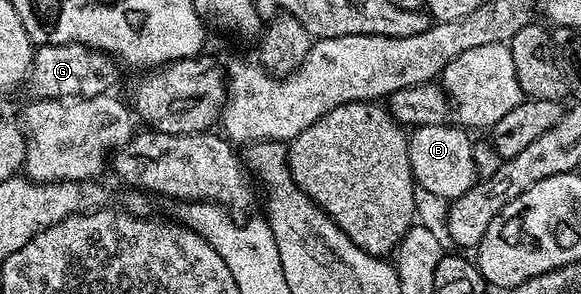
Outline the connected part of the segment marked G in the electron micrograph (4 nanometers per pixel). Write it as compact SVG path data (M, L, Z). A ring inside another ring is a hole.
M67 43L66 45L38 45L33 54L33 66L29 68L27 86L37 99L59 101L75 97L98 97L112 90L112 85L117 81L118 62L110 54L102 49L89 49L79 43Z

